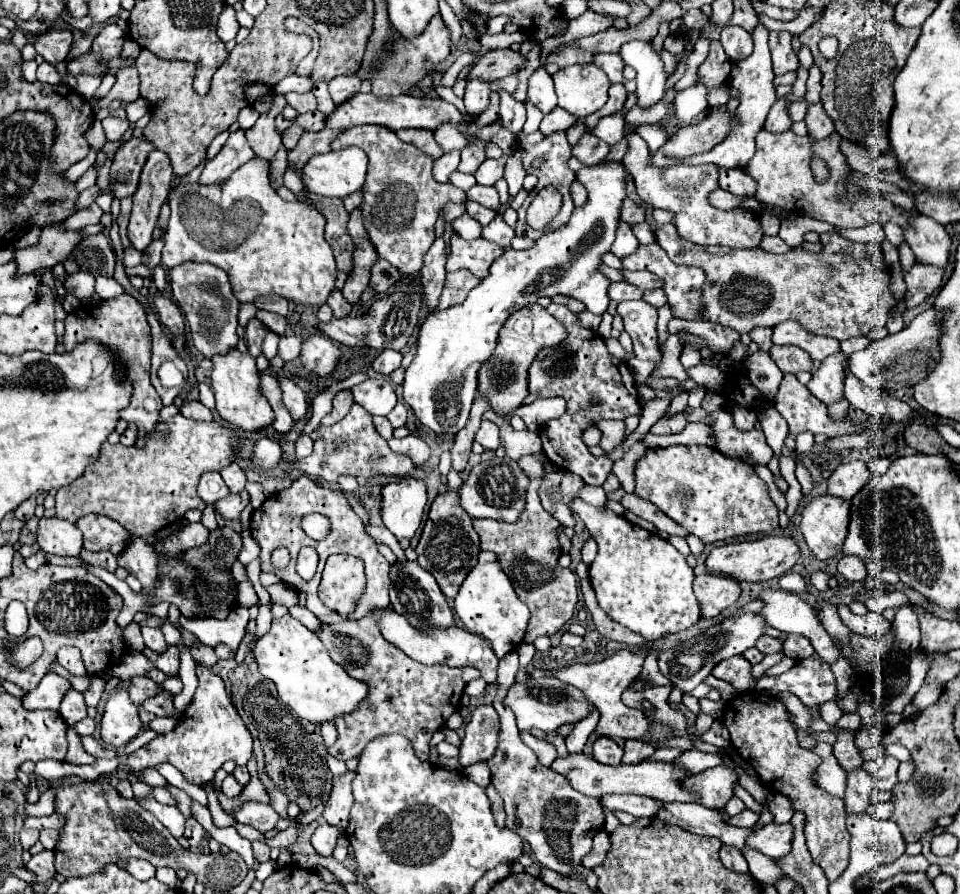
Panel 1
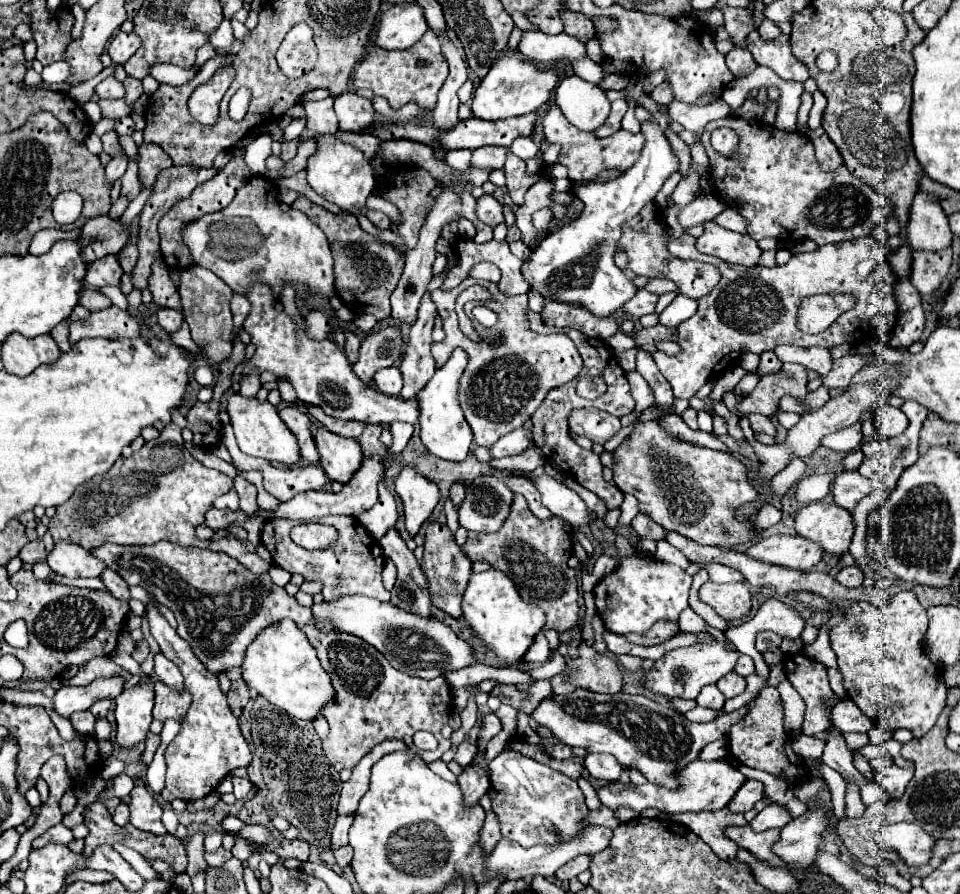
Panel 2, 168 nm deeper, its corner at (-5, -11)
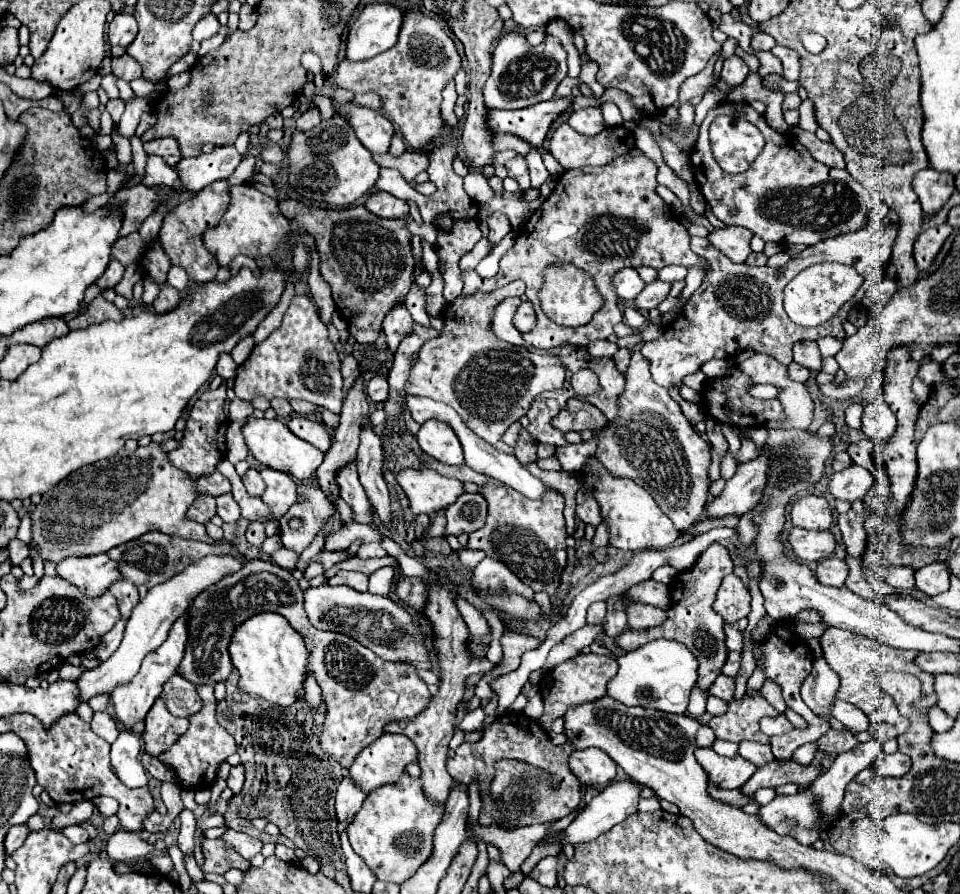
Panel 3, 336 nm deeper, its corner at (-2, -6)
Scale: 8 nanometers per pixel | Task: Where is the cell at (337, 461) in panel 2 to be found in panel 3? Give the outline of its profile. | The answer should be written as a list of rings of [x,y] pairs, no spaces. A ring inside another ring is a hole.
[[[355,461],[345,465],[341,471],[337,471],[335,479],[337,479],[339,491],[341,491],[341,499],[351,507],[353,521],[369,525],[373,521],[373,509],[371,509],[369,499],[367,499],[363,487],[359,483]]]

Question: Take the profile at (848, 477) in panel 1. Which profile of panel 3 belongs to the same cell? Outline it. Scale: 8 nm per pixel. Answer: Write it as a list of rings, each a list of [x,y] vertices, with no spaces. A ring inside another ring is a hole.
[[[851,465],[851,467],[835,473],[829,481],[829,489],[831,489],[833,497],[849,501],[849,503],[861,499],[871,489],[871,485],[873,485],[871,473],[859,465]]]

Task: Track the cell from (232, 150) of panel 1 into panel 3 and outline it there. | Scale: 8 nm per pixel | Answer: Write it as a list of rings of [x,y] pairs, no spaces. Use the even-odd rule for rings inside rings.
[[[215,181],[213,185],[207,185],[205,189],[201,189],[201,193],[193,195],[191,201],[185,201],[185,203],[177,205],[173,211],[169,211],[165,215],[163,227],[159,231],[161,245],[171,259],[171,265],[179,265],[187,271],[189,281],[205,283],[205,281],[211,281],[217,275],[217,269],[219,269],[217,259],[213,257],[213,253],[209,253],[209,249],[205,249],[203,235],[205,235],[205,229],[213,229],[213,227],[219,225],[227,205],[229,205],[229,185],[227,185],[227,181]]]

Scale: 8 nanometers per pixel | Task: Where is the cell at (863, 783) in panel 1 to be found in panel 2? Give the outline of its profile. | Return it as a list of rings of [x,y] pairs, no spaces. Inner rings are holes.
[[[830,728],[832,736],[826,740],[826,748],[822,754],[822,762],[834,768],[844,776],[846,782],[854,782],[856,786],[864,786],[866,778],[858,772],[858,768],[852,762],[852,752],[848,750],[844,738],[838,734],[836,728]]]

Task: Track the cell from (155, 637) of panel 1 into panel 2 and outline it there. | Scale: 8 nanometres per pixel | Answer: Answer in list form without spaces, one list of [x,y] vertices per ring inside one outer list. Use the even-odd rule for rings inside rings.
[[[156,652],[154,654],[154,662],[156,662],[156,668],[154,668],[154,674],[168,686],[172,688],[182,688],[184,686],[184,678],[180,674],[180,670],[176,670],[176,664],[174,662],[168,662],[168,658],[164,658],[164,654]]]

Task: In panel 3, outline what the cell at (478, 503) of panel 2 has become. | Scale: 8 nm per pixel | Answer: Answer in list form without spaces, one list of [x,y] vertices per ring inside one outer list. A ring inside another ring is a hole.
[[[463,493],[449,509],[445,511],[445,531],[443,537],[455,533],[471,533],[485,525],[487,501],[481,493]]]

